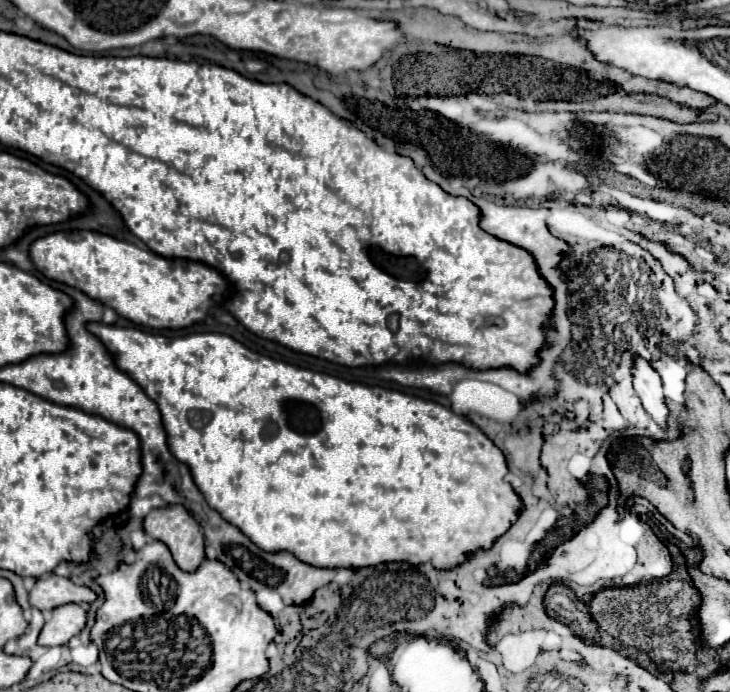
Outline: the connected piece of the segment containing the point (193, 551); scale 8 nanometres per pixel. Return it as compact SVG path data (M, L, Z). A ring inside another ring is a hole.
M168 505L150 511L144 519L144 531L168 545L182 571L196 571L206 559L202 527L182 505Z

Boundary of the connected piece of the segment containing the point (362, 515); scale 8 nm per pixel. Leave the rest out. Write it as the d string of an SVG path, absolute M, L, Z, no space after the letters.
M90 323L88 331L92 331L106 345L106 349L114 355L116 365L122 371L128 371L128 375L146 391L146 395L158 403L162 423L168 433L168 445L174 457L190 467L194 483L206 497L208 505L214 507L228 523L236 525L244 535L248 535L262 551L288 551L312 567L326 569L358 569L392 561L410 565L432 563L432 567L436 569L454 569L474 553L490 549L516 523L520 511L524 509L520 495L508 481L510 471L504 453L474 423L470 423L462 415L456 415L452 409L440 403L416 399L384 387L348 383L326 373L312 373L290 363L274 361L266 355L246 349L236 339L220 333L194 333L168 339L166 335L152 335L134 327L118 327L106 323Z

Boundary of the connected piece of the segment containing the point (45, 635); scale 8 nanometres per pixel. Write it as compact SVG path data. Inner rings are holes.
M74 603L56 607L52 617L46 621L44 629L40 631L38 643L44 647L66 645L72 637L76 637L86 627L86 609Z

